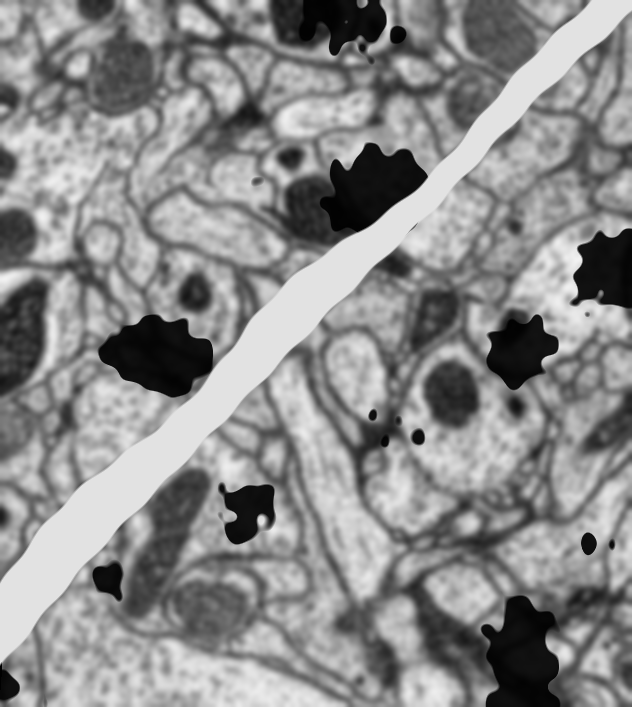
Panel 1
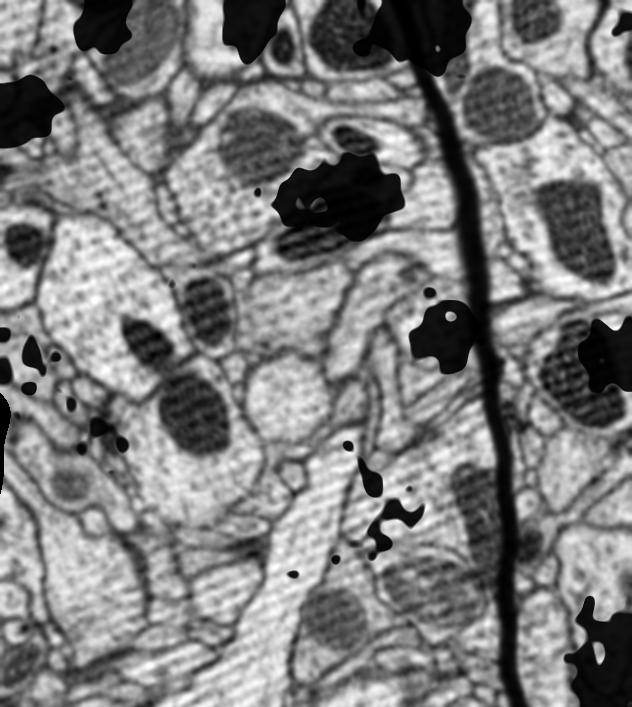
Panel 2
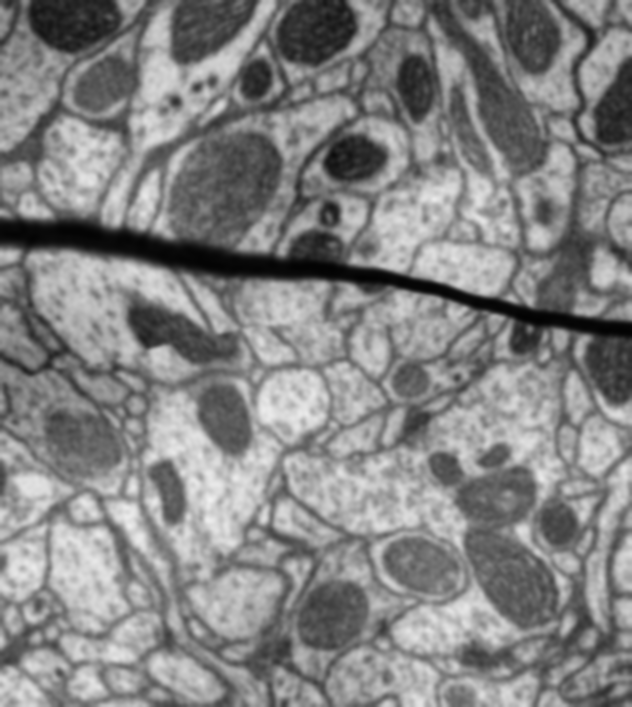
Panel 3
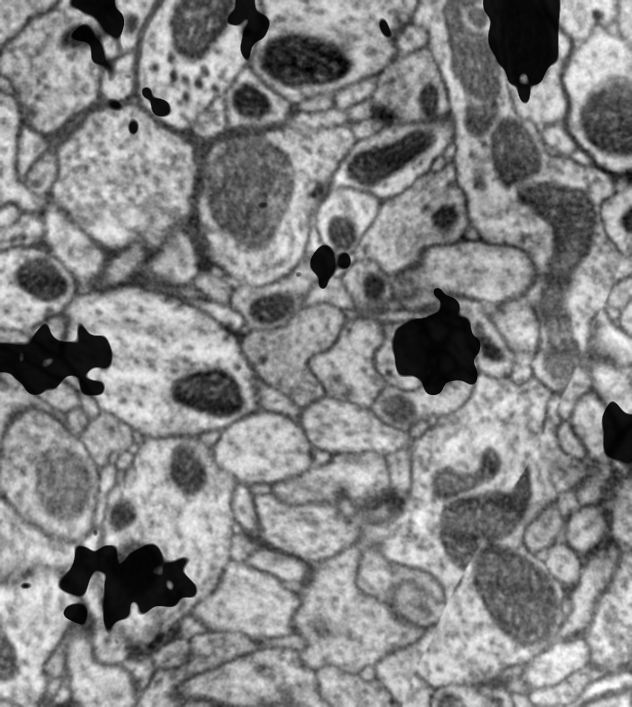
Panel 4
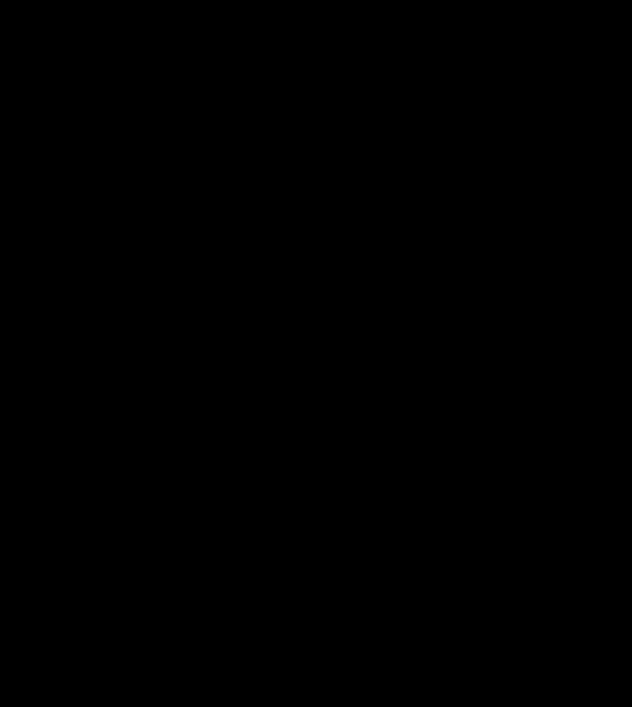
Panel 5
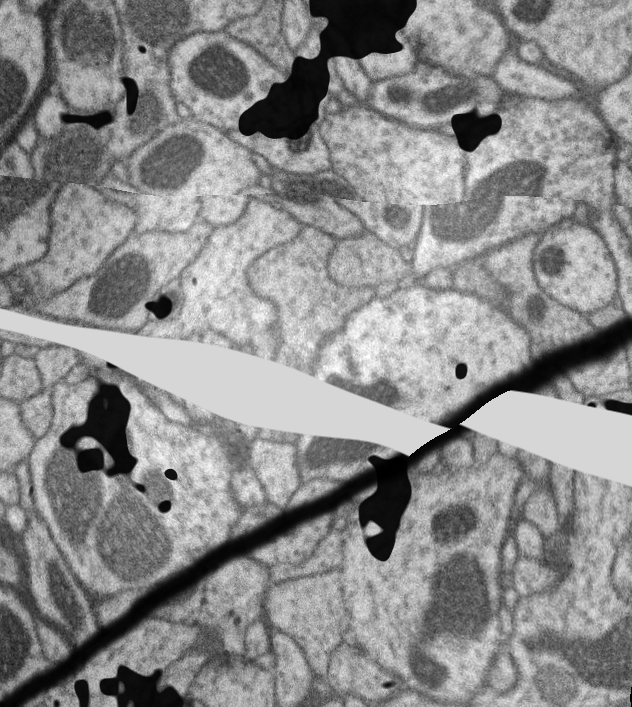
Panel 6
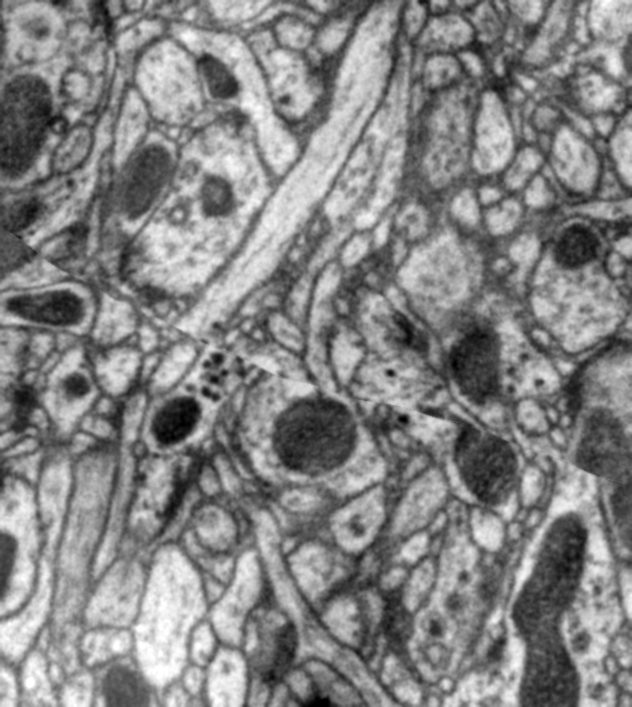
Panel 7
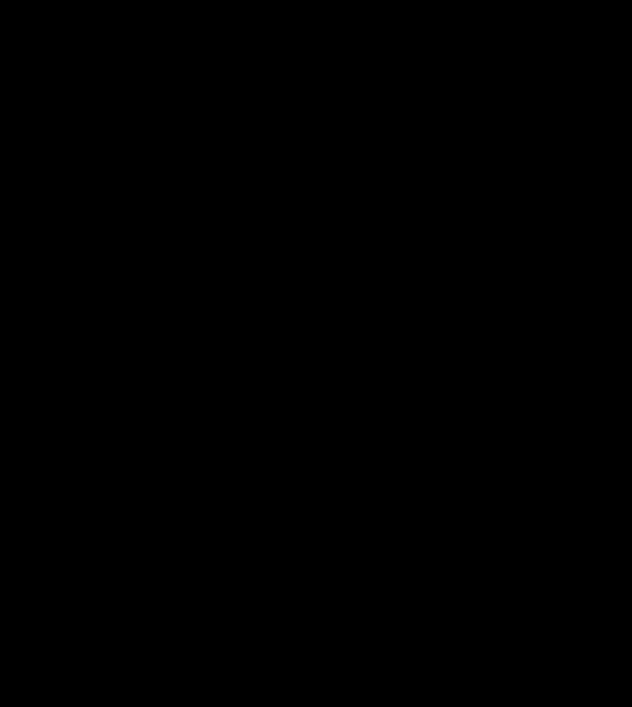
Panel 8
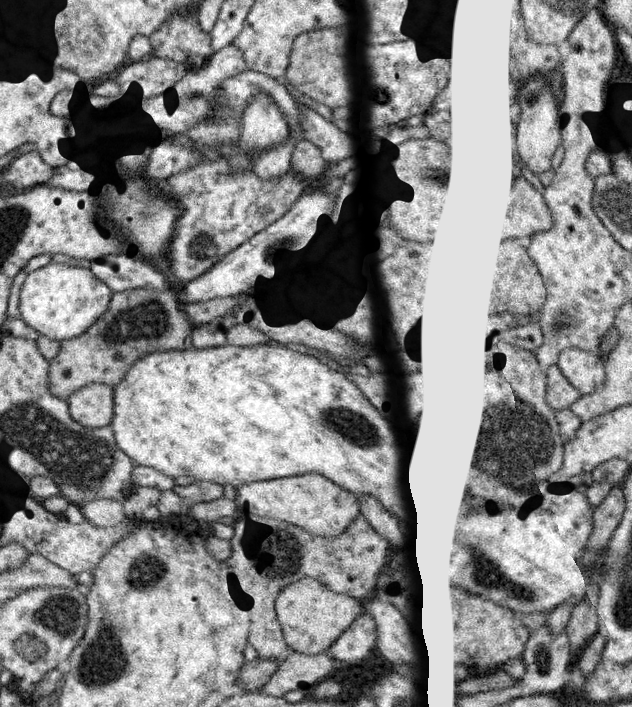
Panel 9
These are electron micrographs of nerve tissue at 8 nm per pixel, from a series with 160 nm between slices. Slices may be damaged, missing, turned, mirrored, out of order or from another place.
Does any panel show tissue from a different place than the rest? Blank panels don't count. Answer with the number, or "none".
7

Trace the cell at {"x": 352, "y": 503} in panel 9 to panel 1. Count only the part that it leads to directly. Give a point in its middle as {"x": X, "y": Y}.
{"x": 355, "y": 367}

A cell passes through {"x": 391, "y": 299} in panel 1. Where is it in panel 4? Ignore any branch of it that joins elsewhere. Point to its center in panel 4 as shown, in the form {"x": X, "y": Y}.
{"x": 282, "y": 356}

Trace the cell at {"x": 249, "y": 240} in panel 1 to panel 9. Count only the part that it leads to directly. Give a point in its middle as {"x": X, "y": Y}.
{"x": 587, "y": 275}

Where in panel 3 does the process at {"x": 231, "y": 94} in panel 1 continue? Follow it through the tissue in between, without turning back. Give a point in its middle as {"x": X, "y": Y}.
{"x": 223, "y": 198}

